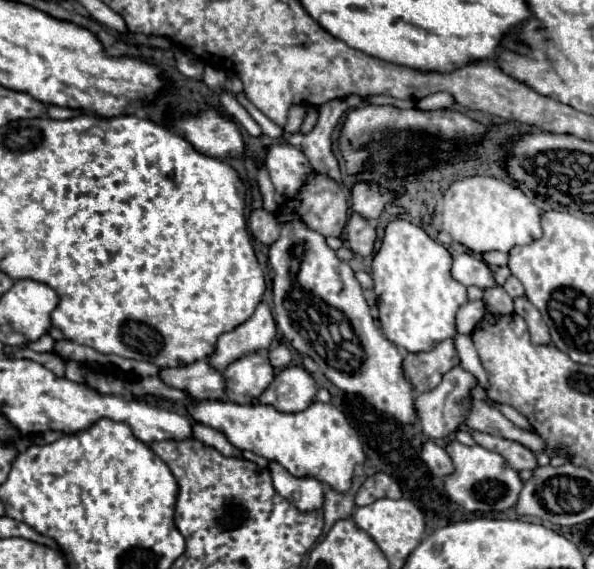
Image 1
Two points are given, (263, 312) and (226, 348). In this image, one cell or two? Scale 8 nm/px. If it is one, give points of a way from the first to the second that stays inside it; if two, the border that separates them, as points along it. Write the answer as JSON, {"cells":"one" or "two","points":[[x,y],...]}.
{"cells":"one","points":[[245,343]]}

